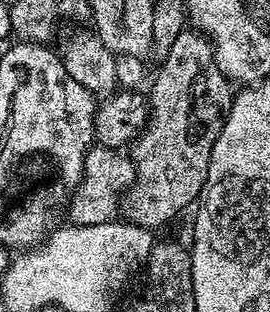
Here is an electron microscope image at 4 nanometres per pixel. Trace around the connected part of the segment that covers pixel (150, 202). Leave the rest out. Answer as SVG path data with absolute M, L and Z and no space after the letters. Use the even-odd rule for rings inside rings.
M186 29L175 37L167 57L160 60L157 76L148 84L149 122L133 140L127 154L133 160L135 178L123 196L123 215L130 223L141 227L158 229L169 223L180 211L194 206L201 197L201 190L207 181L207 165L211 165L211 149L223 129L226 117L233 104L234 88L230 80L215 65L213 44L196 29Z

